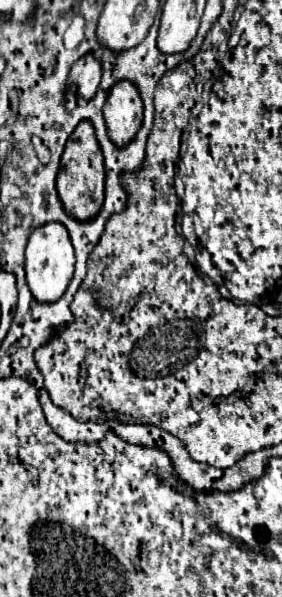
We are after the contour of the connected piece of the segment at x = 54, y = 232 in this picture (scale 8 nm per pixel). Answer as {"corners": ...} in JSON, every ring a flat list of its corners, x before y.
{"corners":[[48,223,30,235,26,247,24,271,26,271,26,283,30,287,30,293,38,303,56,303,64,295,74,275,74,247,68,239,68,231,60,227,60,223]]}

